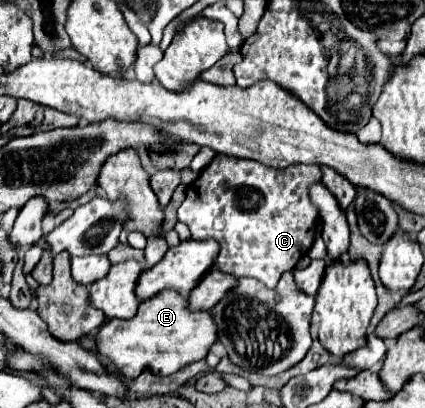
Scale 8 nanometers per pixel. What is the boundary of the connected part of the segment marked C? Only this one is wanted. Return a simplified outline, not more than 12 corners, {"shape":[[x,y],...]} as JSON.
{"shape":[[215,154],[179,222],[275,288],[309,252],[315,164]]}

